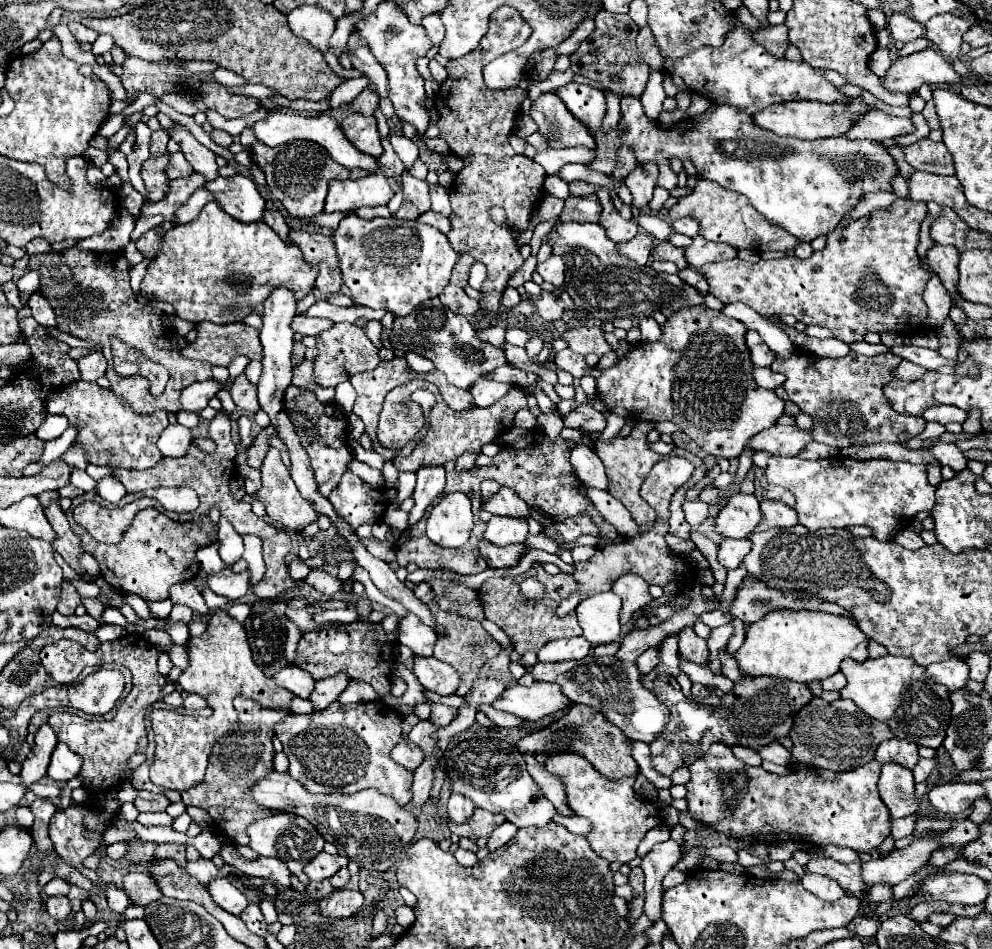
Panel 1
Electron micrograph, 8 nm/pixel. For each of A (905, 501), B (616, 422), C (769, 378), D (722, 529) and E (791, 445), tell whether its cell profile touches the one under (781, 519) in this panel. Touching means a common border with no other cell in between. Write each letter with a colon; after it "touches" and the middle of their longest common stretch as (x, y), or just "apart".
A: touches (796, 514)
B: apart
C: apart
D: touches (761, 515)
E: apart

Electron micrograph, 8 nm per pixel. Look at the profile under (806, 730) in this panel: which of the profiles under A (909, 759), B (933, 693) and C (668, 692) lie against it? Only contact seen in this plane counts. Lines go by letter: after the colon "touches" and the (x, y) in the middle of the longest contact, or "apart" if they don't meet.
A: touches (879, 744)
B: touches (869, 716)
C: touches (797, 712)

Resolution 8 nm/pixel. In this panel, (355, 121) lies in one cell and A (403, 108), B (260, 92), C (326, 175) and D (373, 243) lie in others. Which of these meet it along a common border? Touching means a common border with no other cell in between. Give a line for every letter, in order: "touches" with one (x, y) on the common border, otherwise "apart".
A: apart
B: apart
C: apart
D: apart

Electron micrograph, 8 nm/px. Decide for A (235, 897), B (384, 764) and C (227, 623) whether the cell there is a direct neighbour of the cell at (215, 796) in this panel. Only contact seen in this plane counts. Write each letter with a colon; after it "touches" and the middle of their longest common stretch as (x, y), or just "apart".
A: apart
B: touches (279, 722)
C: touches (211, 748)

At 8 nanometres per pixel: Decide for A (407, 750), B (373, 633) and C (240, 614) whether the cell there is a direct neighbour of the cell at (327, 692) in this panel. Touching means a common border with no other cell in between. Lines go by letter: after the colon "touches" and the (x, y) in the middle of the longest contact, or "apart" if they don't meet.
A: apart
B: touches (334, 676)
C: apart

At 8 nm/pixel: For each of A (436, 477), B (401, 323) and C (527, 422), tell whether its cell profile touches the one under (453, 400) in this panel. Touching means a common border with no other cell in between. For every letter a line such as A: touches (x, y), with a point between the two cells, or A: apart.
A: apart
B: touches (452, 383)
C: apart

